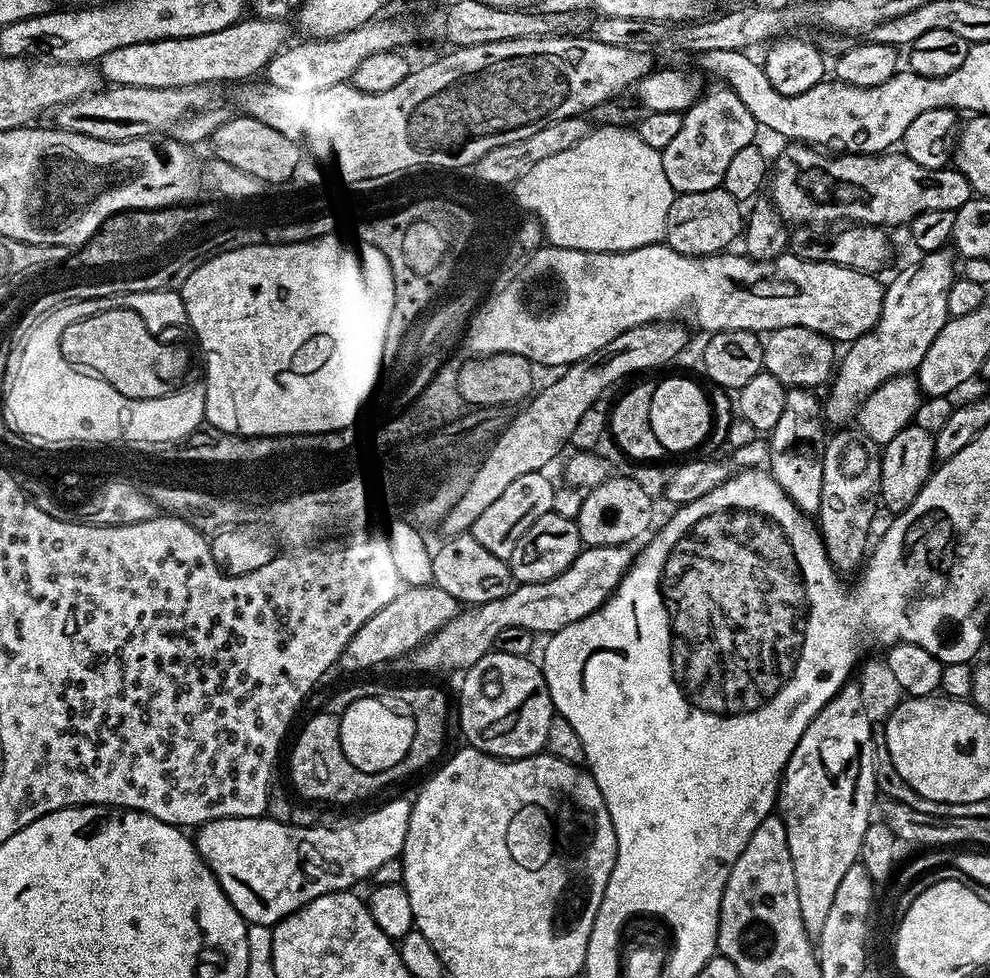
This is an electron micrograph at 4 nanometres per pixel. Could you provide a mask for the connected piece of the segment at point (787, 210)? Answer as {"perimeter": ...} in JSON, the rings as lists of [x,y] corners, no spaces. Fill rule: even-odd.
{"perimeter":[[[788,142],[783,145],[780,157],[770,172],[772,205],[778,209],[781,218],[789,225],[819,224],[832,226],[837,222],[854,224],[870,224],[873,226],[889,226],[901,224],[907,226],[918,214],[926,214],[926,210],[950,210],[955,212],[970,199],[974,193],[970,182],[962,173],[949,166],[946,168],[927,168],[918,166],[914,158],[904,155],[900,150],[889,150],[880,155],[858,156],[855,154],[828,154],[823,156],[819,147],[799,142]]]}

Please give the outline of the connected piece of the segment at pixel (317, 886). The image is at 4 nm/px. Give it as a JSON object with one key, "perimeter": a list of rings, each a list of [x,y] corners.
{"perimeter":[[[388,800],[381,808],[376,808],[373,812],[368,812],[365,816],[360,816],[357,820],[352,820],[349,824],[344,824],[341,828],[303,828],[300,824],[283,824],[283,819],[272,818],[276,820],[268,820],[267,815],[255,816],[254,818],[218,818],[214,822],[206,822],[195,829],[194,843],[198,854],[206,862],[206,866],[210,866],[210,870],[214,874],[214,878],[218,882],[218,886],[222,886],[222,890],[226,894],[226,898],[230,898],[230,902],[234,906],[234,910],[238,910],[238,914],[242,914],[242,918],[249,924],[266,924],[275,926],[292,912],[296,912],[299,908],[309,904],[314,898],[325,896],[331,892],[343,892],[345,890],[355,889],[355,884],[360,884],[364,879],[375,877],[378,866],[383,866],[386,862],[397,859],[403,853],[404,843],[406,842],[406,830],[410,826],[410,814],[412,813],[412,800]]]}

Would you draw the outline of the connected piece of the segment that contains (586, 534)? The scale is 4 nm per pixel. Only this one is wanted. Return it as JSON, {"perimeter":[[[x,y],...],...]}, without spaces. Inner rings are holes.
{"perimeter":[[[613,475],[585,493],[579,514],[574,519],[583,545],[604,547],[633,543],[632,540],[649,528],[653,518],[654,506],[647,490],[632,478]]]}

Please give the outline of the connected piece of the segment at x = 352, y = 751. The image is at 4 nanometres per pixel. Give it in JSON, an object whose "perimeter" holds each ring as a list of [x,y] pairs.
{"perimeter":[[[379,695],[363,696],[339,713],[342,750],[346,758],[350,758],[350,762],[363,772],[381,772],[390,770],[390,766],[398,766],[414,742],[416,724],[412,717],[403,710],[395,712],[387,699],[380,699]]]}

